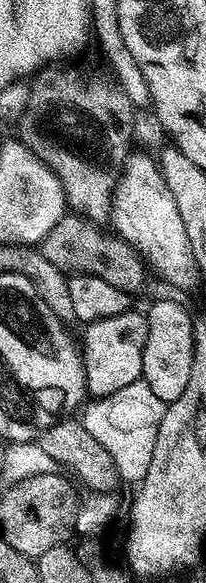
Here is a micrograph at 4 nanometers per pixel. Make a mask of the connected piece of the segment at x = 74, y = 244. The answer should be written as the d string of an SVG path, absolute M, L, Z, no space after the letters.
M65 213L46 233L46 237L38 244L40 252L46 261L52 262L57 269L71 277L73 275L93 275L102 277L102 281L110 281L110 285L118 285L118 289L129 293L136 290L144 283L146 268L144 260L125 239L114 233L107 235L103 226L97 225L82 215Z

